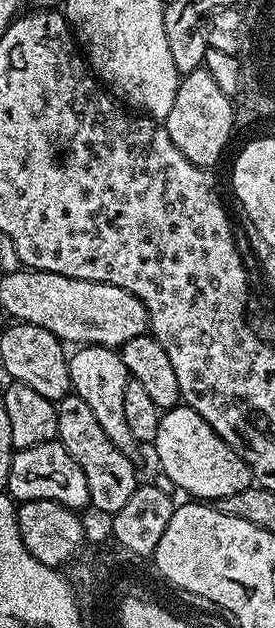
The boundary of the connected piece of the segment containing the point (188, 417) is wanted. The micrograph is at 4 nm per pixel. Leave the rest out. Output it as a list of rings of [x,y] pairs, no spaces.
[[[178,403],[174,409],[162,412],[159,419],[159,431],[151,443],[151,449],[157,452],[157,461],[161,464],[166,479],[170,481],[168,484],[178,485],[183,492],[193,496],[190,498],[200,499],[205,503],[216,503],[227,495],[235,495],[235,491],[250,488],[251,474],[244,459],[214,431],[207,423],[207,419],[203,419],[203,415],[199,415],[184,403]]]

